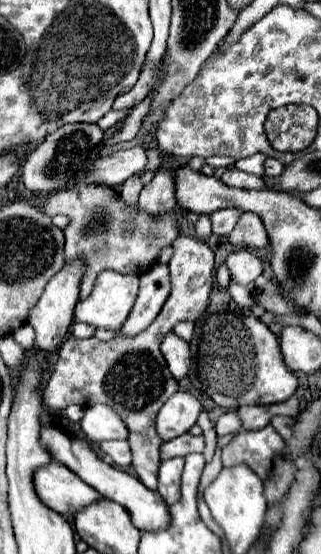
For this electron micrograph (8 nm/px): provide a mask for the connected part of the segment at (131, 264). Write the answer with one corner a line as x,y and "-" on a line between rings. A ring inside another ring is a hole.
75,186
67,190
57,190
55,194
35,196
33,204
41,208
45,214
65,214
69,218
69,226
65,228
65,260
71,262
75,258
83,258
85,274
81,278
79,300
87,298
93,290
95,278
103,270
115,270
119,274
137,274
149,270
159,258
159,252
165,246
171,246
179,236
179,224
173,218
175,212
167,212
163,216
151,216
141,212
139,206
129,208
121,194
109,186
-
125,222
131,222
131,230
125,230

